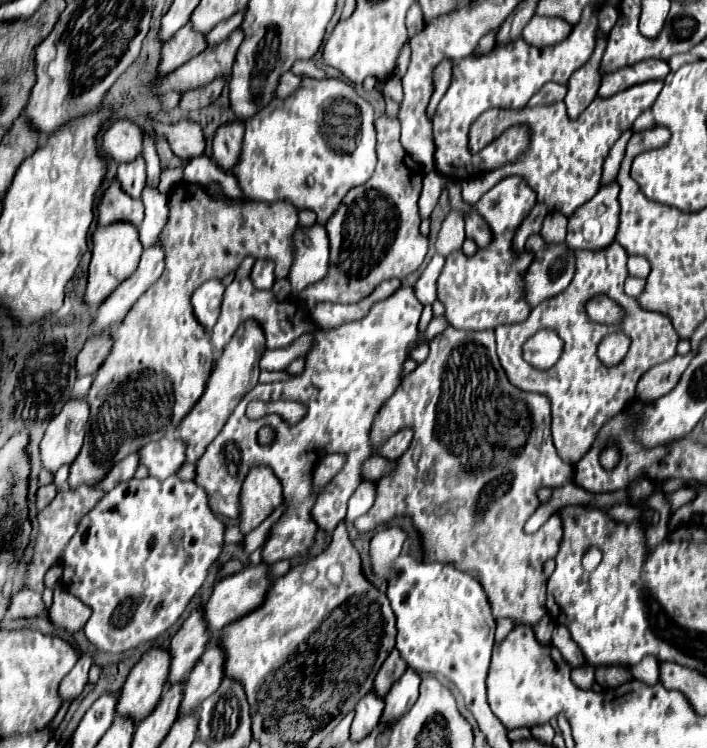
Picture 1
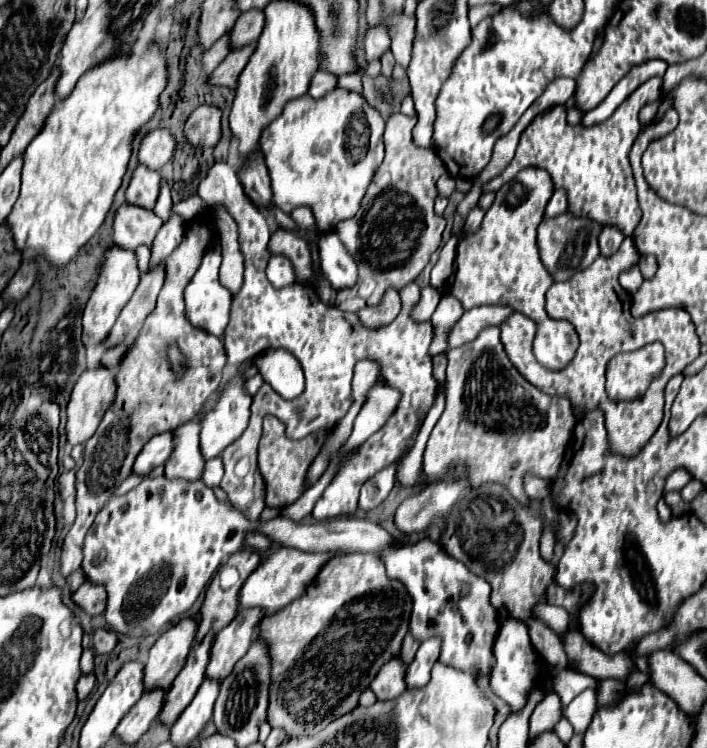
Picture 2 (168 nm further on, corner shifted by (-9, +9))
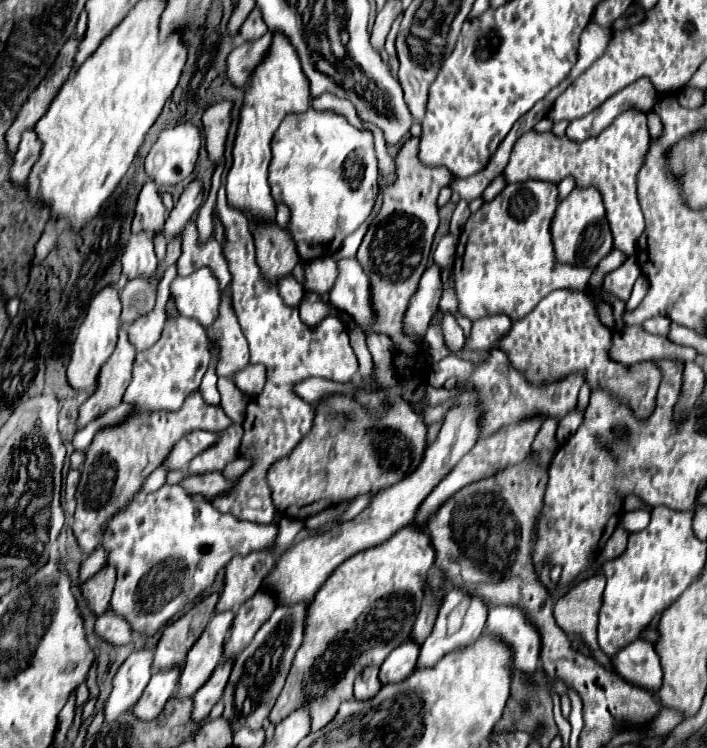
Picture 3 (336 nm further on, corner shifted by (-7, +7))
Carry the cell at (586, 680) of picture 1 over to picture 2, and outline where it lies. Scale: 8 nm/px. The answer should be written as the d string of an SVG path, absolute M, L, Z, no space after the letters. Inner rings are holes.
M587 688L573 698L569 706L563 708L563 716L571 722L575 732L585 732L595 714L595 690Z

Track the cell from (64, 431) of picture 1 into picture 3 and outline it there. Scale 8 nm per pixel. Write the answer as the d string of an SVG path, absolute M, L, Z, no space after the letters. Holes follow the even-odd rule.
M119 330L117 346L109 356L109 360L101 366L93 394L89 394L87 400L81 402L79 406L77 430L85 428L91 420L97 420L97 416L105 414L105 410L121 404L123 392L131 380L133 358L135 358L135 350L127 340L127 332Z

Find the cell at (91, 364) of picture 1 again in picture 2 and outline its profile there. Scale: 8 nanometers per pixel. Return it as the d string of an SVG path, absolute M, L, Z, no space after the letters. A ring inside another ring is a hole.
M163 262L157 266L151 266L141 276L131 300L125 304L111 334L103 342L107 348L121 344L129 332L133 332L133 334L141 332L147 314L151 314L155 308L155 300L157 300L161 286L163 286L163 280L165 280L165 264Z

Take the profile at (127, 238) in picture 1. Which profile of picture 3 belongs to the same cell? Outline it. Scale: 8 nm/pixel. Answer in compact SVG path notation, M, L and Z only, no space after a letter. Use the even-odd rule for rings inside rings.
M109 284L109 288L103 288L89 304L87 316L77 332L77 338L73 342L73 350L71 350L71 362L67 368L67 378L69 384L85 394L93 392L97 374L101 370L101 366L105 364L105 360L111 356L115 342L117 342L117 332L119 332L119 314L121 314L121 300L119 300L119 290Z

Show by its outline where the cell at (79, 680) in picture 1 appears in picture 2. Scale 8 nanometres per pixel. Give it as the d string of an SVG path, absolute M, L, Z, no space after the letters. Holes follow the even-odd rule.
M99 628L99 630L93 632L93 650L95 650L95 654L111 652L117 646L117 642L119 642L119 638L117 638L117 632L113 632L113 630Z

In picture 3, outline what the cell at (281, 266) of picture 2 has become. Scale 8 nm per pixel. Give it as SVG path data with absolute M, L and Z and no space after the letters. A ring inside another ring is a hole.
M293 274L283 276L283 278L277 282L277 286L279 286L279 294L281 294L281 298L285 300L285 304L289 304L289 306L299 306L301 298L303 298L303 286L295 280Z

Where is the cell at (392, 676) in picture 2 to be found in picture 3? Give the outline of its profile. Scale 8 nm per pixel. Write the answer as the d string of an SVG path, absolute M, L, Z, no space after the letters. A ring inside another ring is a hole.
M407 640L405 644L397 646L391 652L391 656L381 664L379 680L383 684L395 684L411 676L411 672L415 670L417 654L419 654L419 646L413 640Z

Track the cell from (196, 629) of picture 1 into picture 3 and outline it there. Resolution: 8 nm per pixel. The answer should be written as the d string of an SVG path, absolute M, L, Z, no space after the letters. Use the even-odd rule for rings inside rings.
M269 550L233 558L225 568L225 584L219 594L215 612L227 612L239 608L259 590L263 578L273 570L273 566L275 556Z

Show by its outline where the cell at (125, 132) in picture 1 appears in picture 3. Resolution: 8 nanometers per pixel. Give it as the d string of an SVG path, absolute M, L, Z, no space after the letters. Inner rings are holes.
M185 122L161 132L145 158L145 172L157 186L177 184L185 180L195 166L201 146L197 126Z

